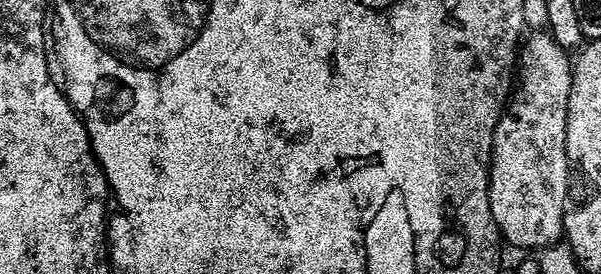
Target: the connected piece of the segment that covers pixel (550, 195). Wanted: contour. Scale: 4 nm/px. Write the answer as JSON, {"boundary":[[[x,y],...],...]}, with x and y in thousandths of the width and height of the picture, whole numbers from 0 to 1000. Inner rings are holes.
{"boundary":[[[912,113],[882,117],[864,179],[864,248],[857,266],[857,307],[820,482],[814,584],[817,785],[835,869],[845,891],[849,880],[860,909],[903,912],[913,894],[928,891],[940,847],[940,715],[947,704],[947,617],[950,620],[940,511],[952,299],[953,241],[943,182]]]}

